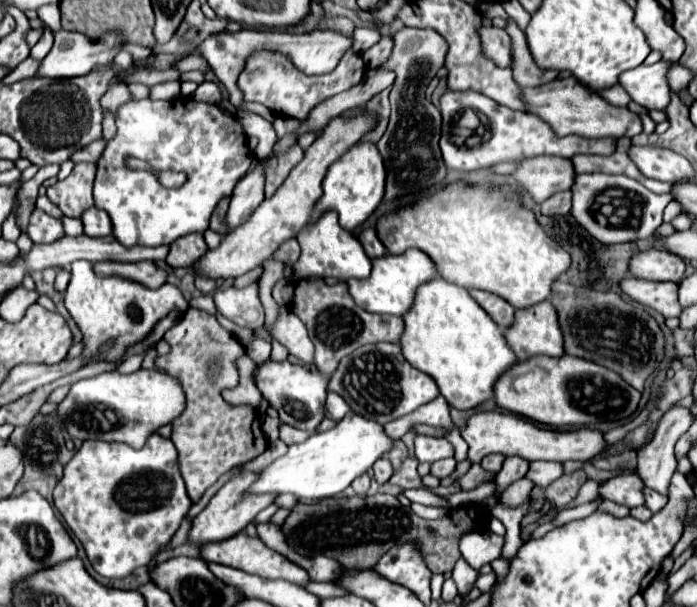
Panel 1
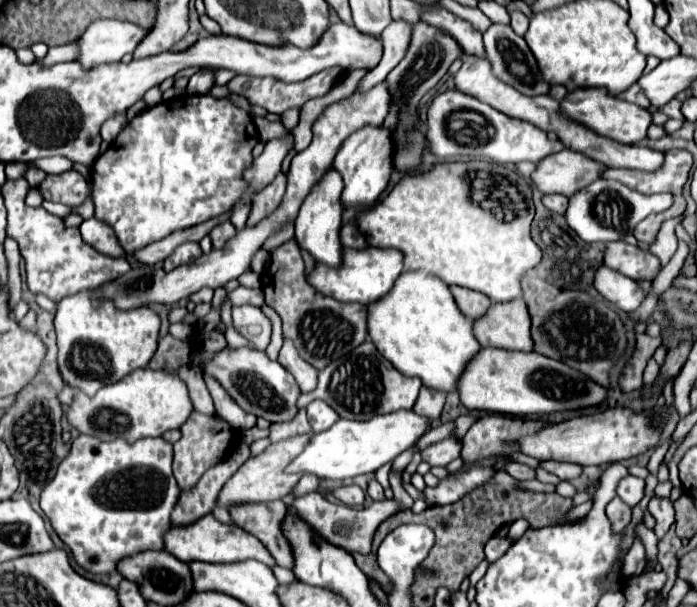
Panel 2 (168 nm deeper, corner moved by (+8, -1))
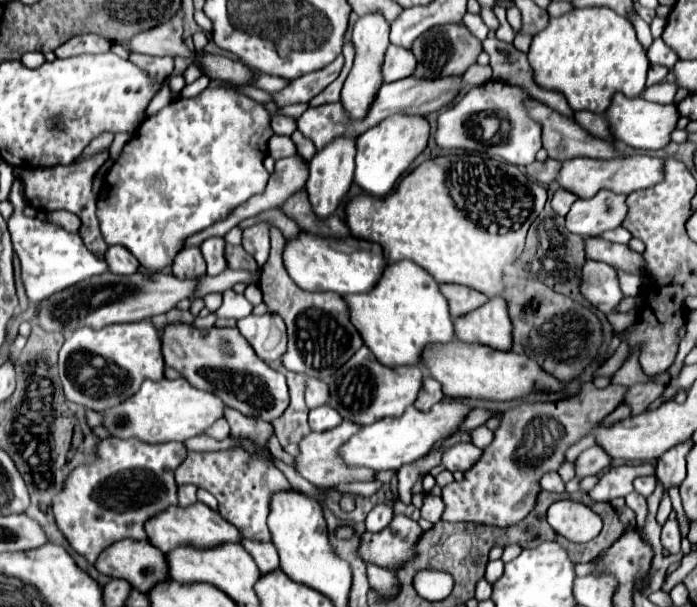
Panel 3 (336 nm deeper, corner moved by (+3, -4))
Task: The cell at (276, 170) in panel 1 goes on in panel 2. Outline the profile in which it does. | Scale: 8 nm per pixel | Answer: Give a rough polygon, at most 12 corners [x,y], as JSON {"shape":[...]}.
{"shape":[[280,174],[256,196],[248,224],[278,208],[286,174]]}

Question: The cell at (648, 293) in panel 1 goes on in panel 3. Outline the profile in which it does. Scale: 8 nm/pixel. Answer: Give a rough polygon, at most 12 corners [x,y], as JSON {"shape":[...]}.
{"shape":[[587,259],[581,295],[605,315],[623,299],[617,273]]}

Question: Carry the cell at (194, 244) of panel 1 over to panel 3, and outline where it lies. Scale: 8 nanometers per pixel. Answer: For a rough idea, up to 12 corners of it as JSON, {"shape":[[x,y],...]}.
{"shape":[[185,247],[173,261],[181,279],[205,275],[199,247]]}

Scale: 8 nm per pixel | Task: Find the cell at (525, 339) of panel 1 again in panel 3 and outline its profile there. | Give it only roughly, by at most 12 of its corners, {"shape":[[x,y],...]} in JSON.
{"shape":[[491,297],[457,317],[459,341],[511,347],[507,303]]}

